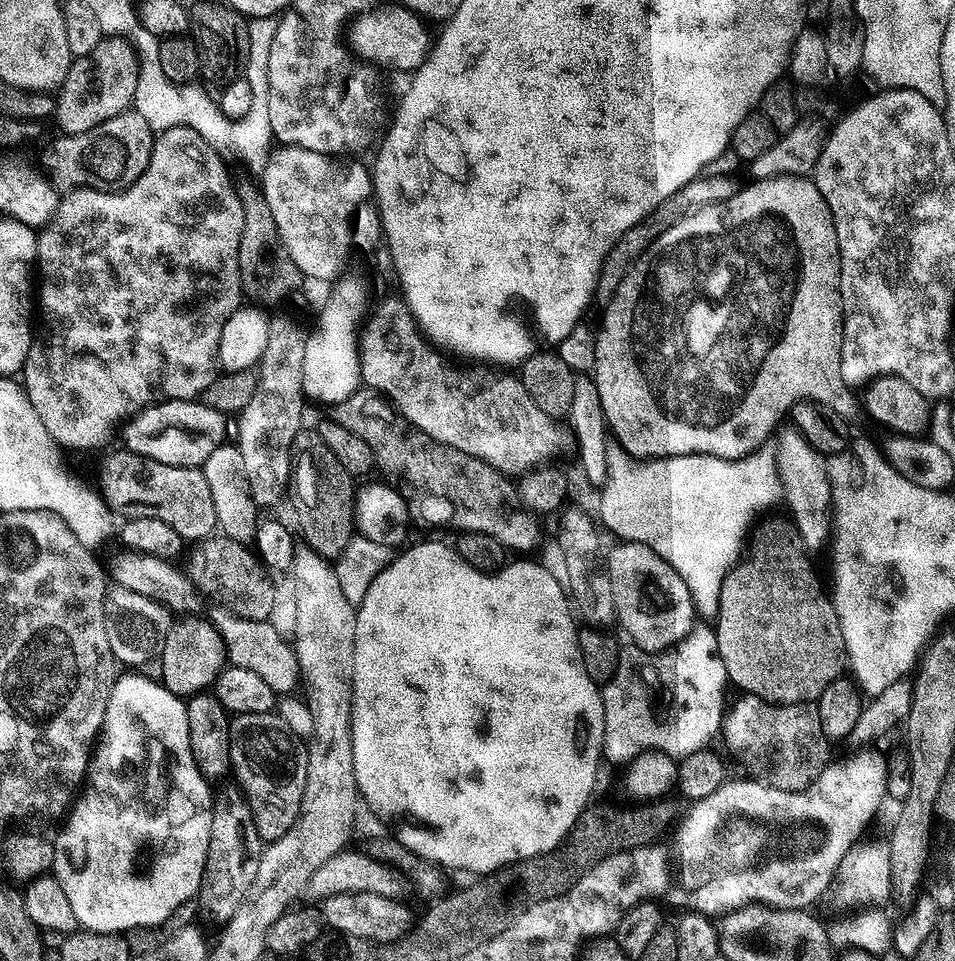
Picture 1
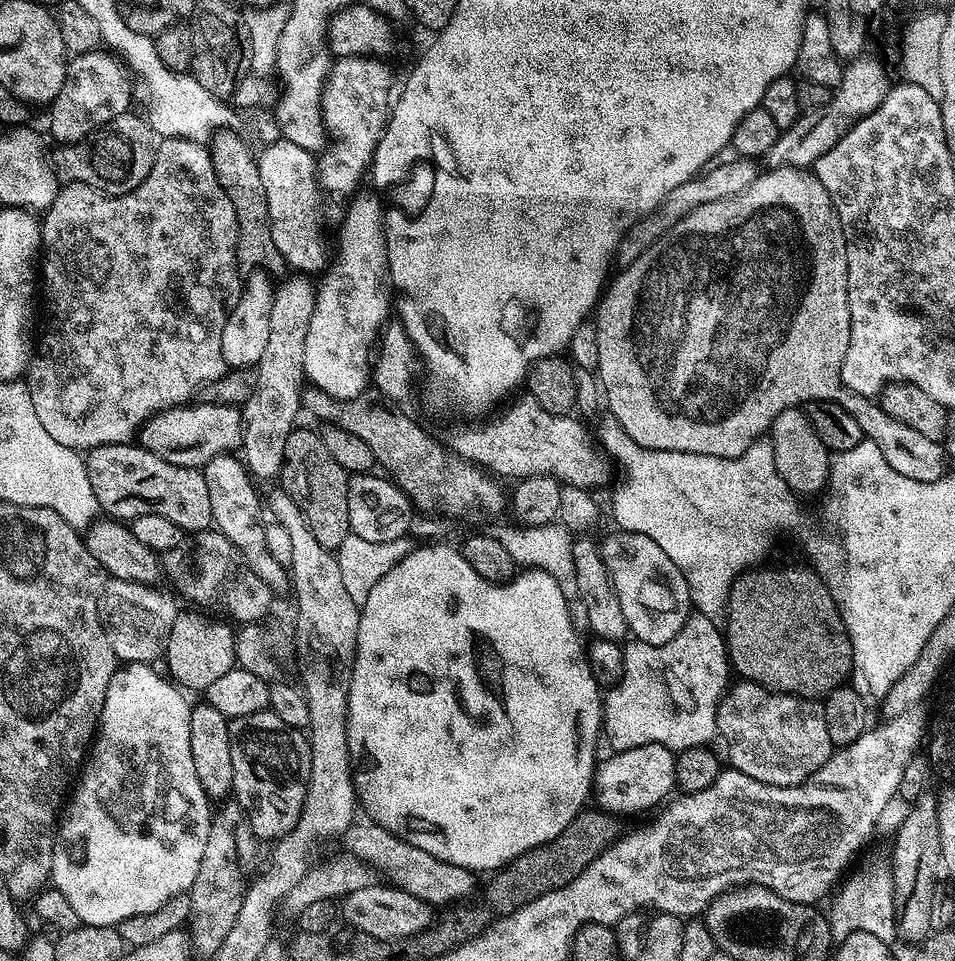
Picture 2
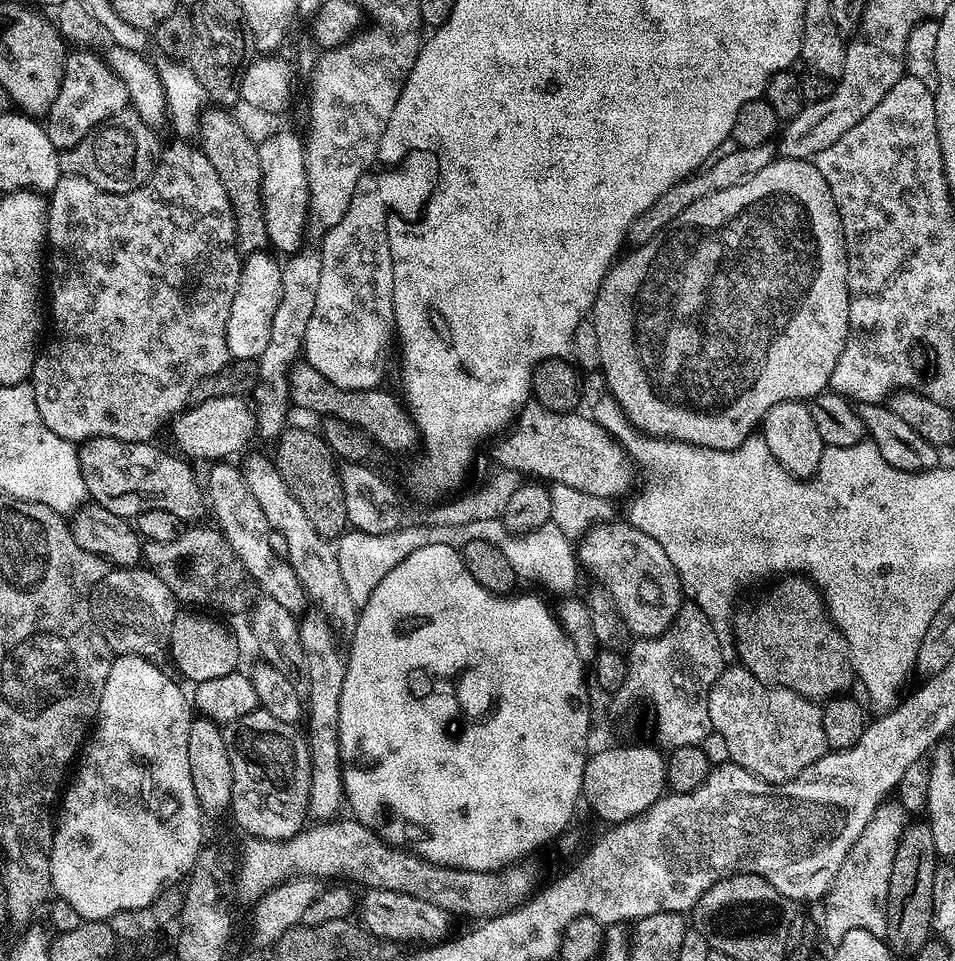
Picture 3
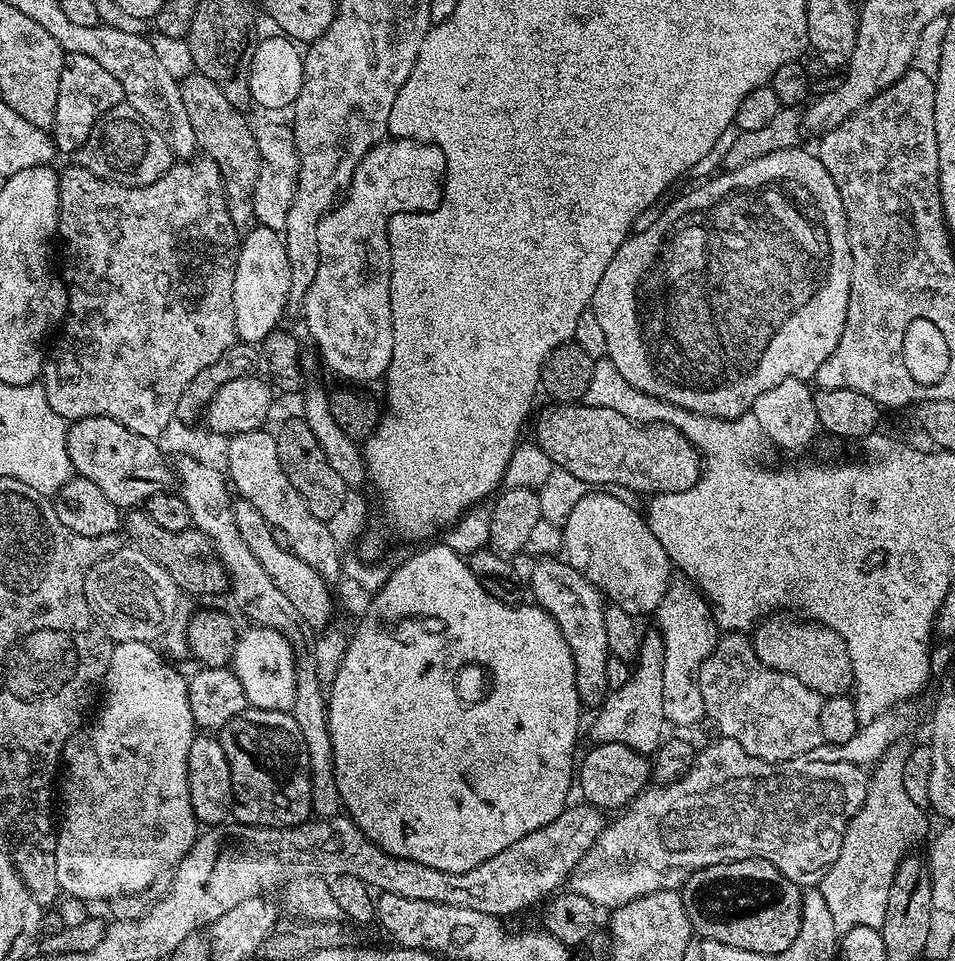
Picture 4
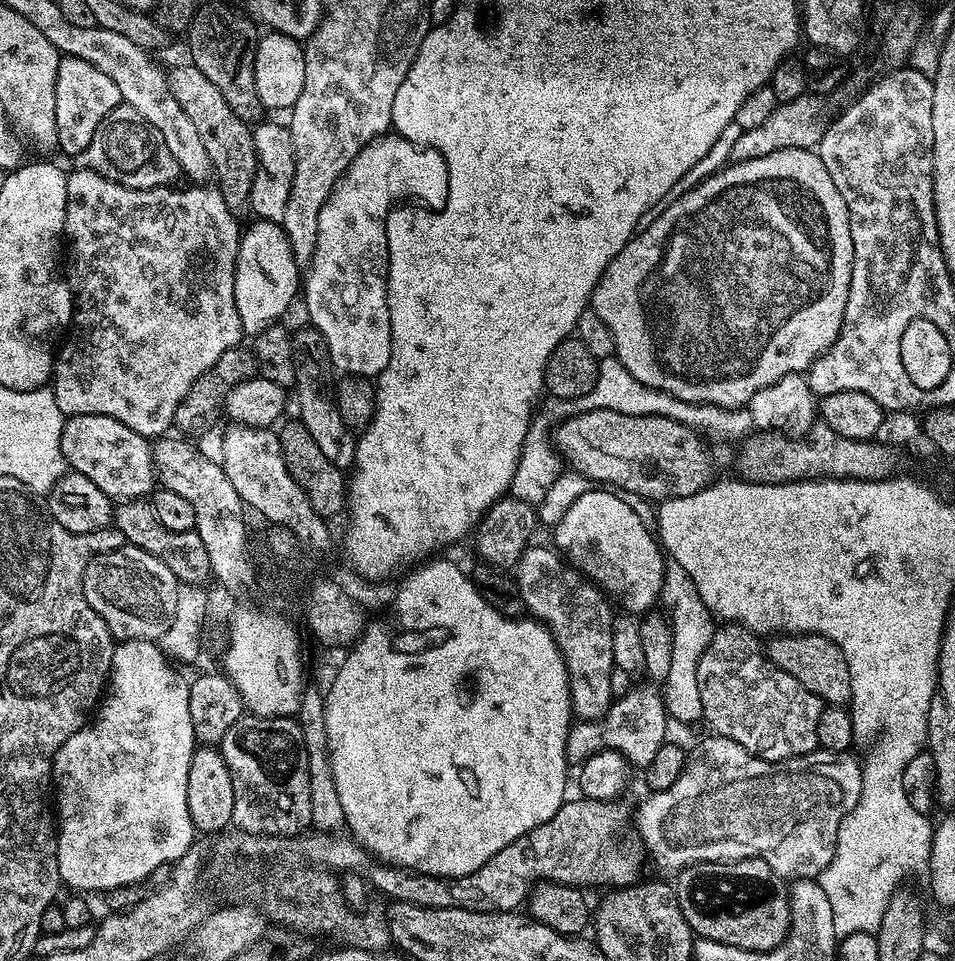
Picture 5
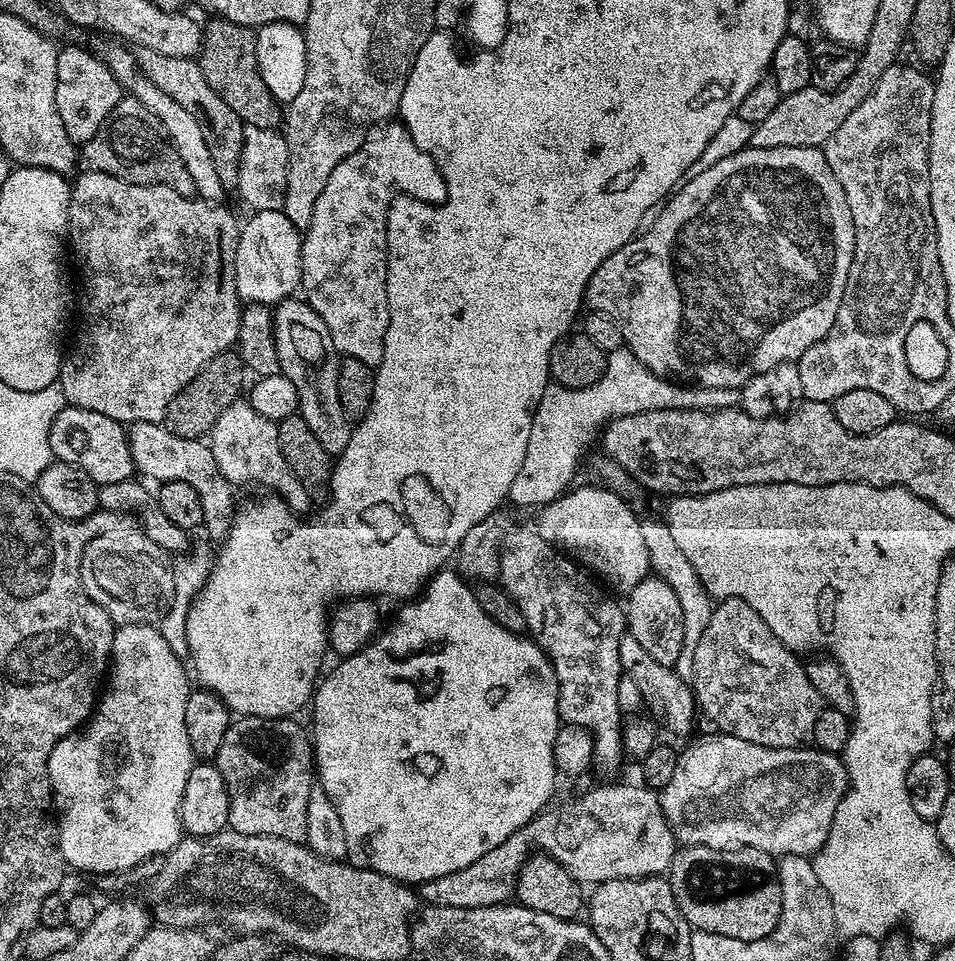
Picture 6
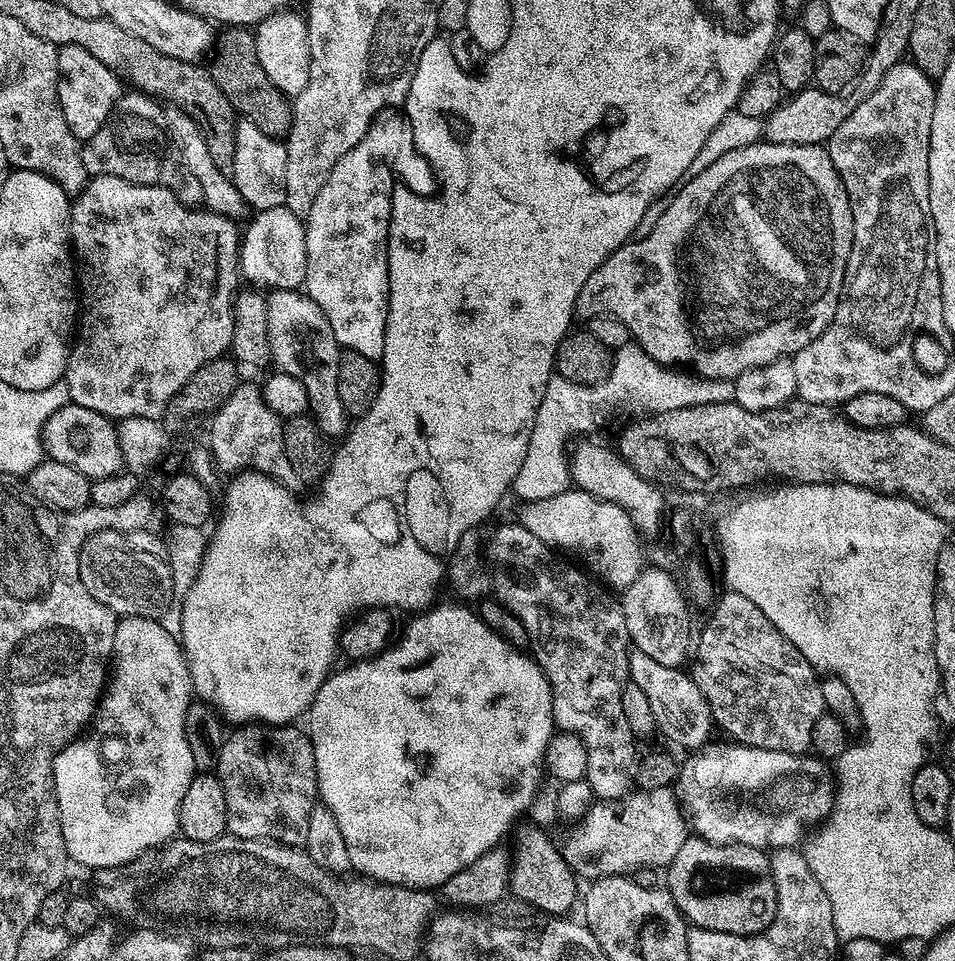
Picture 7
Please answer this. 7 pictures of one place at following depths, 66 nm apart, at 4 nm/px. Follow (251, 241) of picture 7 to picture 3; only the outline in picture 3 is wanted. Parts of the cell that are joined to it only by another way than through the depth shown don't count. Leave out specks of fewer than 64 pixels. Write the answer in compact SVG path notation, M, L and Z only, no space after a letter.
M267 251L249 252L243 257L240 265L240 281L234 294L234 306L230 306L230 318L226 322L226 346L232 360L259 358L270 342L270 318L274 318L274 310L278 310L278 298L282 298L282 264L275 255L267 256Z

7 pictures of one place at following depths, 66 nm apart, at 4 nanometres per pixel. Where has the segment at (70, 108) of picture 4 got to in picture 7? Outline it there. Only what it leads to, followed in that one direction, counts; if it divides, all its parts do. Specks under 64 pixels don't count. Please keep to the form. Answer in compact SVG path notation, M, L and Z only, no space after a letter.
M66 46L57 51L58 78L56 79L56 97L62 110L62 118L66 118L66 126L70 126L70 134L78 141L94 138L98 130L110 118L114 106L120 101L122 95L122 81L94 54L82 50L82 46Z

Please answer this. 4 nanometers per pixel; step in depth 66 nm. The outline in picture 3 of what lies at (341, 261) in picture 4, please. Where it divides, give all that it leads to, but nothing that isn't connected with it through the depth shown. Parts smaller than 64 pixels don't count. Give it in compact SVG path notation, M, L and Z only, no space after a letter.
M413 150L407 153L395 166L388 167L392 168L386 169L385 172L376 172L377 170L365 172L364 177L360 179L358 186L354 190L354 194L350 198L350 210L346 210L346 214L342 214L342 222L338 222L338 226L327 229L323 233L324 241L319 241L318 244L320 257L322 258L322 278L318 282L318 295L316 301L314 301L314 314L310 314L310 322L306 326L302 356L310 366L314 366L314 370L318 370L318 374L322 374L325 380L331 382L335 388L346 388L350 392L364 392L367 388L381 387L382 382L380 382L380 379L384 376L384 359L388 356L388 343L391 340L393 343L394 340L394 329L396 327L396 319L394 318L394 266L390 258L388 217L391 212L396 214L423 213L424 209L428 206L429 200L432 199L432 195L436 193L436 183L440 181L440 163L436 155L432 152L418 152Z

